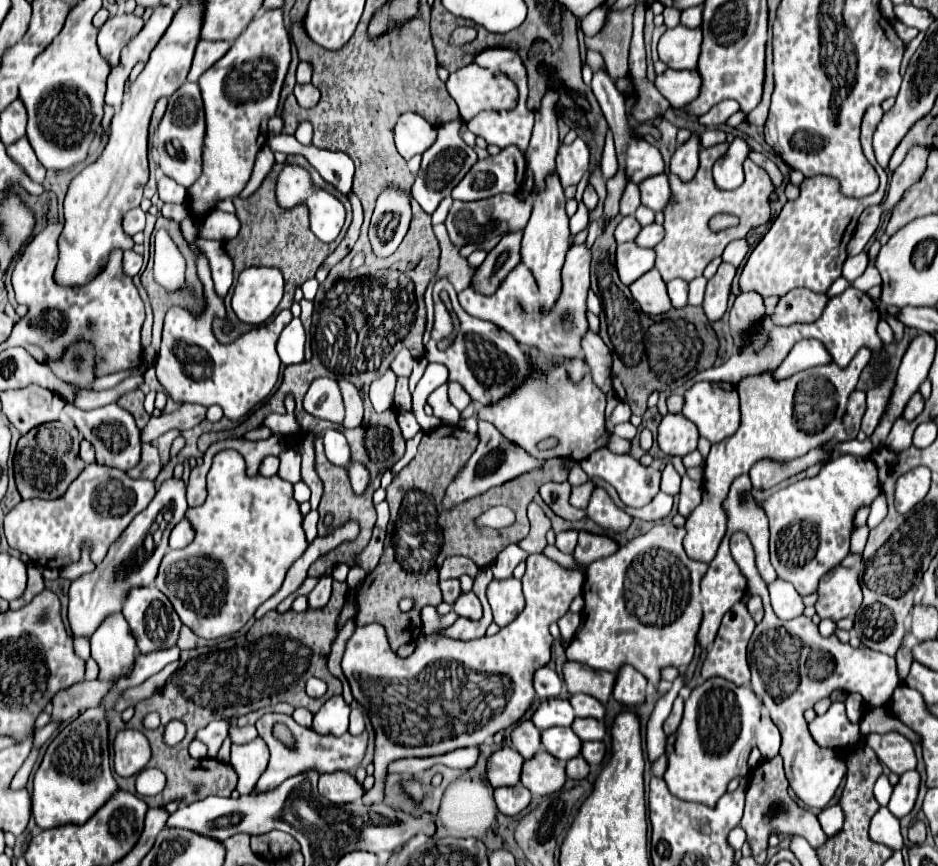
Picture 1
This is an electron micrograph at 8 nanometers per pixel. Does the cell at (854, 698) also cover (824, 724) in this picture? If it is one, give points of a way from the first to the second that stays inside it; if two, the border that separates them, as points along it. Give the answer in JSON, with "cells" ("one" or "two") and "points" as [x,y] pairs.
{"cells":"two","points":[[845,702],[846,713],[849,721],[852,721],[854,724],[859,724]]}

